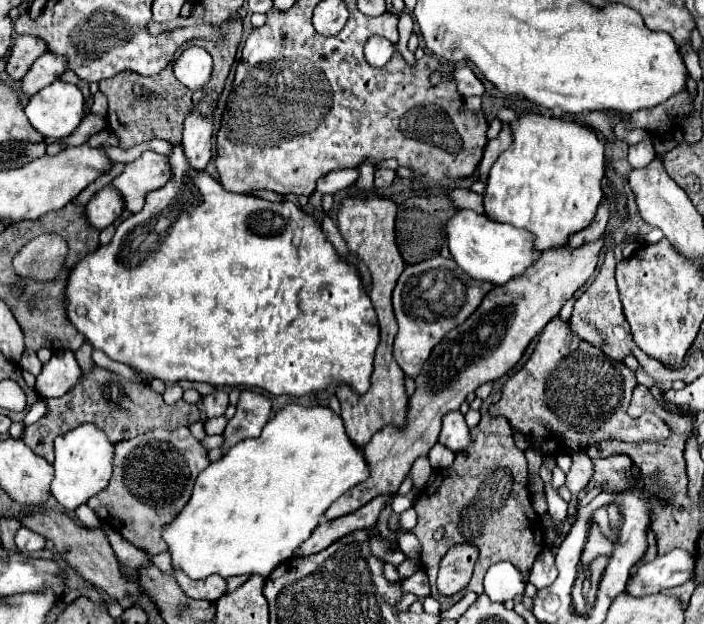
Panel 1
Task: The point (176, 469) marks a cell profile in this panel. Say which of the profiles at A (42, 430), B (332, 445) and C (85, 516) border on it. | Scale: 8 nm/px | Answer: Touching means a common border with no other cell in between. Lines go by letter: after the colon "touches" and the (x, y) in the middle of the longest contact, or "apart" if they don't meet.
A: touches (151, 430)
B: touches (182, 509)
C: touches (96, 513)

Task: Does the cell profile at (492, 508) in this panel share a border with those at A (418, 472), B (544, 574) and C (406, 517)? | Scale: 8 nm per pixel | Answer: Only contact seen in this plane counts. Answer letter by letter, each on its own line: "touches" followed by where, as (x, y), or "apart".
A: touches (429, 483)
B: touches (534, 561)
C: touches (416, 516)

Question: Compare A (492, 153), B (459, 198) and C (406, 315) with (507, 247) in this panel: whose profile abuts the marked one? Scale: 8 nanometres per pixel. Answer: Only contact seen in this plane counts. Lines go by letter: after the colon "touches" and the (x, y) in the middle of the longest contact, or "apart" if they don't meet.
A: apart
B: touches (472, 210)
C: touches (468, 273)

